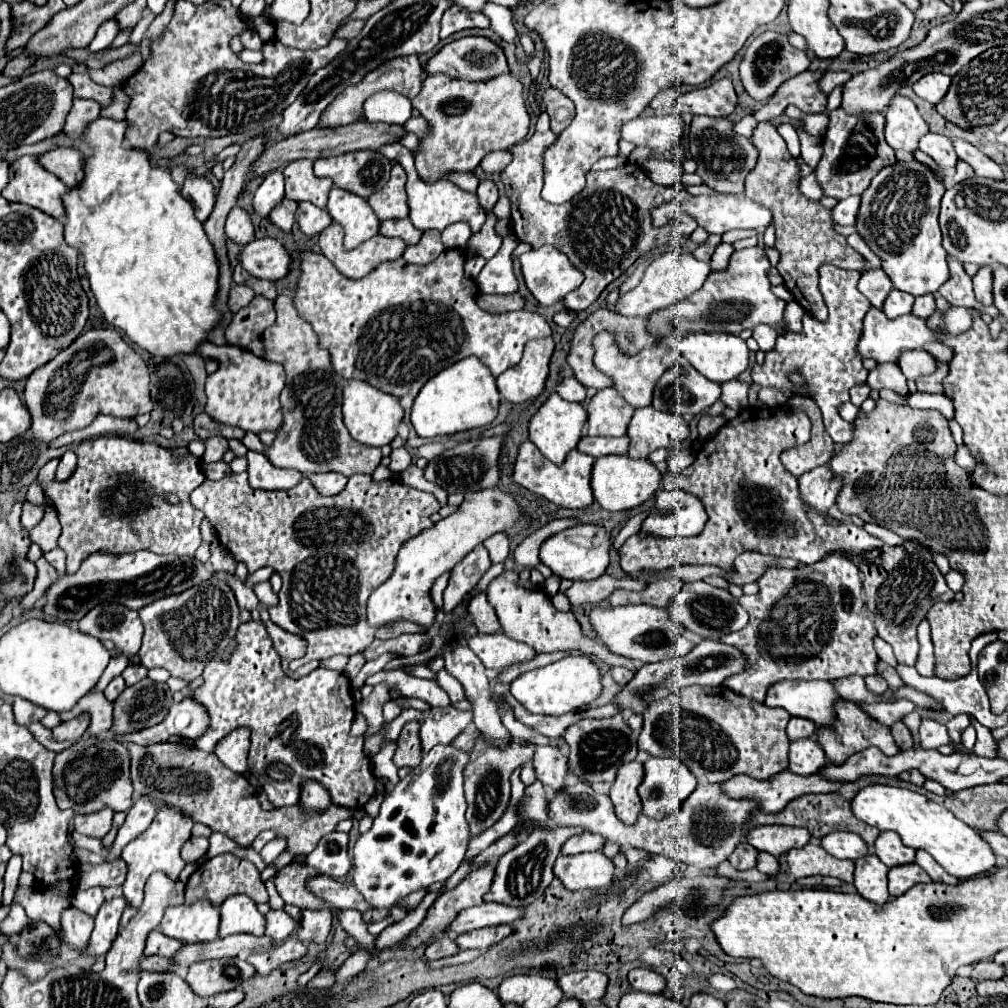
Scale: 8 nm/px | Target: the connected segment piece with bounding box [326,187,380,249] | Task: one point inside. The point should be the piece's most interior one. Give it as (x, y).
(352, 212)

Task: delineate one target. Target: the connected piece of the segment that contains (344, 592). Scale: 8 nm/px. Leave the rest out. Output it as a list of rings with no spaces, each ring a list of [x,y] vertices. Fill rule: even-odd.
[[[232,473],[220,481],[206,479],[192,491],[190,501],[194,507],[204,511],[206,519],[218,531],[220,543],[234,555],[236,561],[244,563],[250,573],[266,566],[274,567],[280,573],[284,585],[278,593],[278,603],[268,607],[268,613],[278,627],[302,637],[308,643],[306,661],[322,661],[338,653],[350,657],[362,653],[374,641],[376,629],[366,621],[366,601],[370,593],[394,571],[394,561],[402,543],[424,529],[430,529],[434,525],[430,515],[440,507],[432,493],[418,491],[400,481],[374,483],[370,475],[352,475],[342,493],[324,497],[308,479],[290,491],[258,491],[248,485],[246,473]],[[300,605],[304,605],[308,615],[300,615]]]

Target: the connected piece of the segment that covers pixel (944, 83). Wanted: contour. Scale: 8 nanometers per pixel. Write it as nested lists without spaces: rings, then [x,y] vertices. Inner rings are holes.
[[[928,73],[926,77],[922,77],[912,85],[914,93],[932,105],[938,105],[938,101],[942,101],[948,87],[950,87],[950,77],[944,73]]]

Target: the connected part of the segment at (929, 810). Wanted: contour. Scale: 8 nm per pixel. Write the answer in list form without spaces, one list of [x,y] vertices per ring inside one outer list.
[[[870,785],[858,791],[852,801],[852,811],[864,823],[878,827],[880,831],[894,831],[900,835],[902,843],[914,849],[928,851],[938,865],[942,865],[950,875],[958,879],[970,879],[988,873],[996,867],[996,855],[990,845],[964,821],[954,817],[940,803],[914,793],[904,787],[890,785]]]

